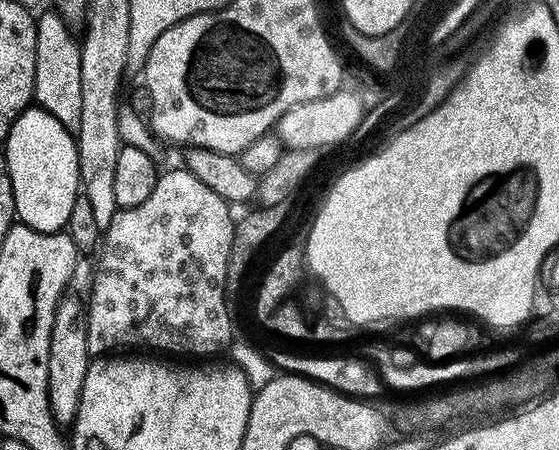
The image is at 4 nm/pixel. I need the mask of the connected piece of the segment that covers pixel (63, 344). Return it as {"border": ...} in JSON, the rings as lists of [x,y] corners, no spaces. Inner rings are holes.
{"border":[[[65,294],[58,301],[54,313],[54,325],[50,329],[50,361],[48,362],[48,400],[52,416],[61,425],[71,425],[76,421],[78,405],[82,401],[82,385],[86,385],[86,373],[90,356],[86,337],[88,336],[88,317],[83,298]]]}

